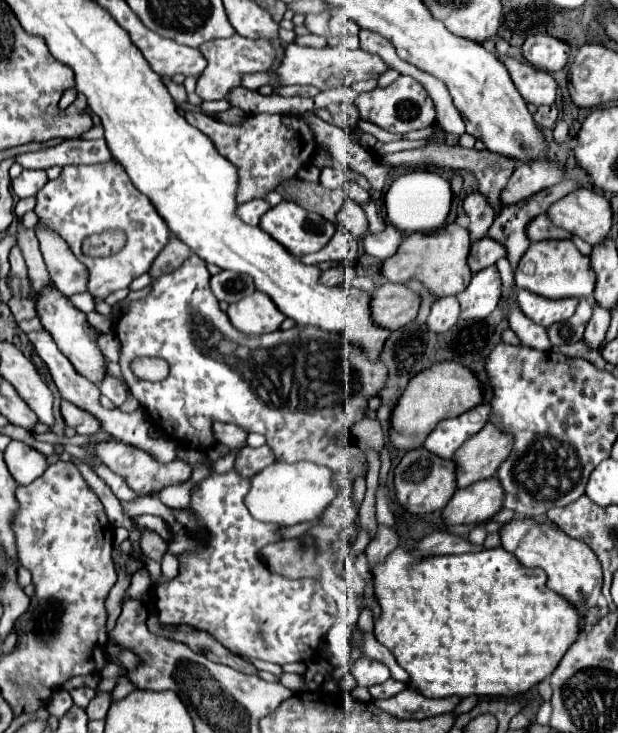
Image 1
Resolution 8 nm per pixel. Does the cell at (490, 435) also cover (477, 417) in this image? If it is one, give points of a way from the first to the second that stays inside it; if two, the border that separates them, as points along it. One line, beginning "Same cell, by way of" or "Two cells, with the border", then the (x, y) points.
Two cells, with the border (452, 459), (456, 450), (459, 450), (460, 446), (463, 446), (464, 442), (468, 441), (468, 438), (480, 432), (490, 422)

